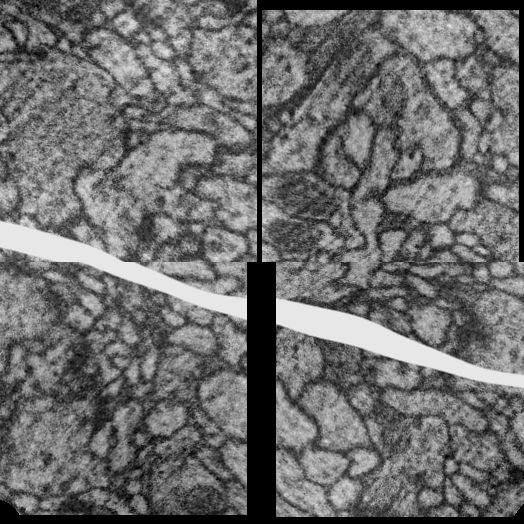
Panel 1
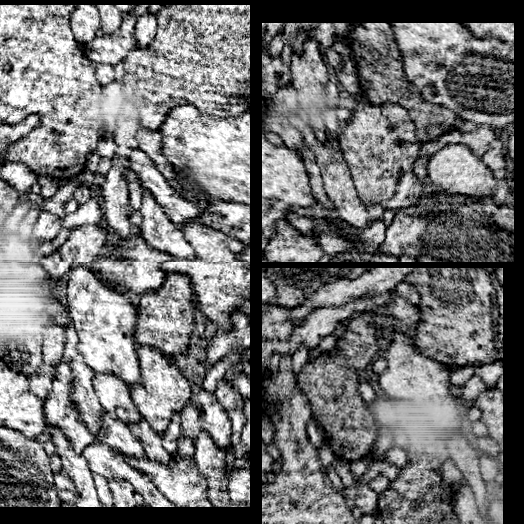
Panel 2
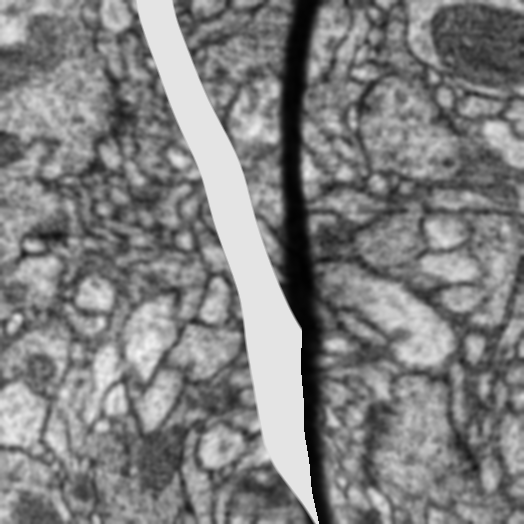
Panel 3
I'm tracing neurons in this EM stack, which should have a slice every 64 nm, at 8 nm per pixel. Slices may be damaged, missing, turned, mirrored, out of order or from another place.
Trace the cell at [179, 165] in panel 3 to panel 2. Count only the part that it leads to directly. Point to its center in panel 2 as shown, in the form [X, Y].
[238, 161]

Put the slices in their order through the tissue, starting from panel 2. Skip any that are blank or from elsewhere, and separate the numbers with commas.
2, 1, 3

